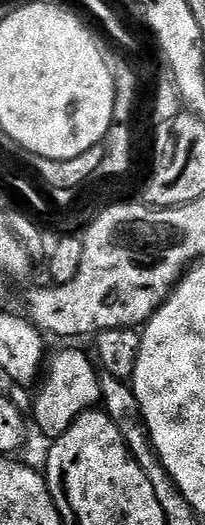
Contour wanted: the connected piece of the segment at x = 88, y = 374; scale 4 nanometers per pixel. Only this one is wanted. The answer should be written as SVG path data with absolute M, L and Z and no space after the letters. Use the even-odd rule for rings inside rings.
M64 348L61 352L51 353L42 379L35 389L36 401L32 404L32 416L36 419L36 428L49 441L57 440L82 414L93 411L101 403L100 377L93 357L76 348Z

